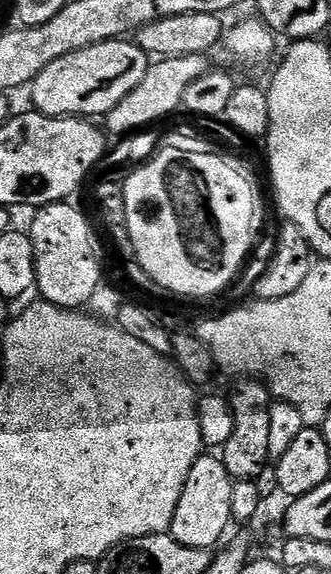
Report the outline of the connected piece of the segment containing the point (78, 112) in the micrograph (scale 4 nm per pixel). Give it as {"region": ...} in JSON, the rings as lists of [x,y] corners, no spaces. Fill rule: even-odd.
{"region":[[[110,39],[107,43],[77,49],[53,65],[45,65],[30,84],[34,110],[42,115],[74,115],[76,117],[105,117],[145,77],[149,56],[139,48],[138,42]],[[131,42],[131,43],[127,43]]]}

